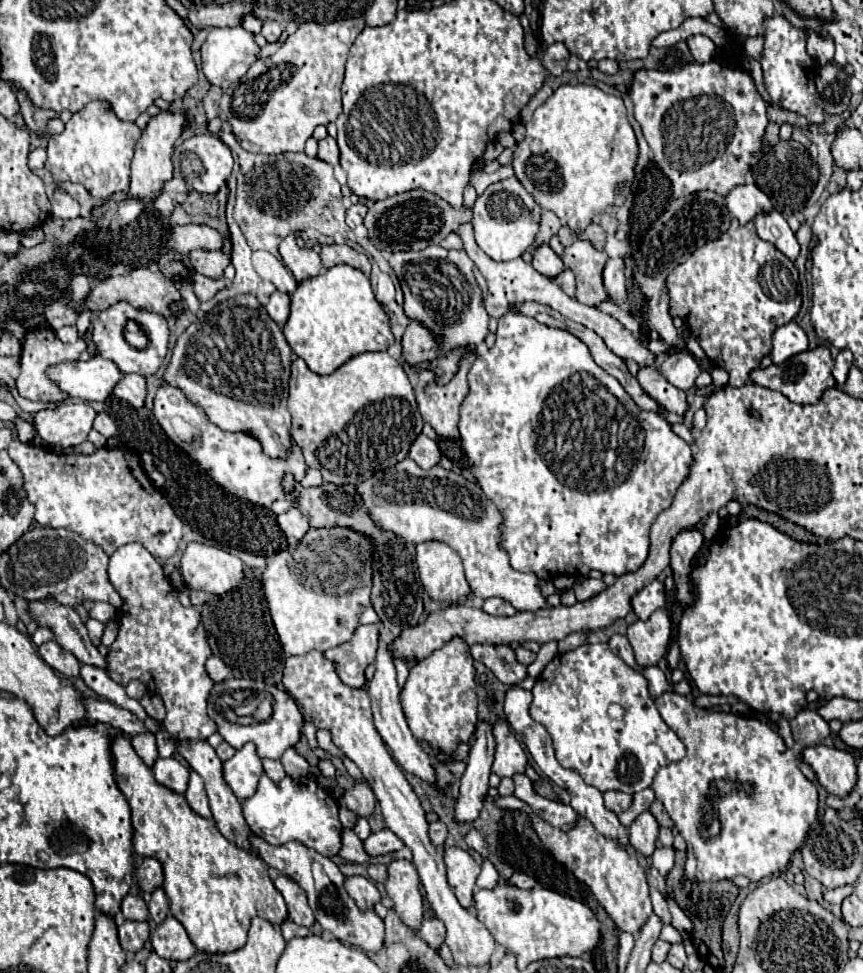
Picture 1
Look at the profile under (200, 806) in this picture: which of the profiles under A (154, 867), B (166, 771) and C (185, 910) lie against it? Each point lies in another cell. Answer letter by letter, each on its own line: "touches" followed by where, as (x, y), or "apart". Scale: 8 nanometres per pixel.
A: apart
B: touches (188, 781)
C: touches (195, 811)

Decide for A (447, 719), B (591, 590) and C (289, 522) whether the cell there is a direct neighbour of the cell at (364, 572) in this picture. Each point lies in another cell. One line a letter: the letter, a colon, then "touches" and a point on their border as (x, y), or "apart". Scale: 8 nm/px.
A: apart
B: apart
C: touches (304, 535)

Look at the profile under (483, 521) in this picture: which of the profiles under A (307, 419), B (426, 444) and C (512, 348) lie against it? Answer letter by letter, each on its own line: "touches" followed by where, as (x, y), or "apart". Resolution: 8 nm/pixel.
A: touches (381, 469)
B: touches (419, 465)
C: touches (500, 537)

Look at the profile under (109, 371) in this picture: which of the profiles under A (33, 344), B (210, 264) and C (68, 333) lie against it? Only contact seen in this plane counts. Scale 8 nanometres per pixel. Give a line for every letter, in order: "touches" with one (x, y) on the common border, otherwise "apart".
A: touches (53, 382)
B: apart
C: apart

